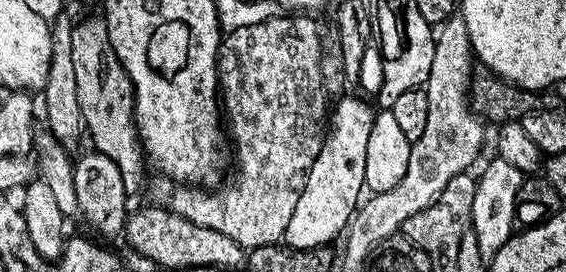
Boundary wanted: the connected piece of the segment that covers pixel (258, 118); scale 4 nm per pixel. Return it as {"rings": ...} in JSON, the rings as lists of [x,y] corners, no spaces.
{"rings":[[[293,16],[297,18],[268,18],[266,22],[251,24],[247,28],[230,30],[224,35],[221,49],[217,52],[217,80],[219,83],[219,94],[223,99],[223,114],[227,119],[227,134],[231,139],[231,150],[237,153],[237,179],[221,188],[190,188],[185,184],[161,184],[153,190],[153,194],[162,207],[168,208],[174,214],[183,216],[203,228],[215,228],[215,232],[223,232],[223,236],[231,236],[231,240],[238,242],[240,246],[252,248],[254,246],[272,246],[280,243],[287,232],[287,223],[291,221],[291,215],[295,212],[295,204],[299,204],[299,196],[303,196],[303,188],[307,184],[307,176],[311,172],[311,164],[319,156],[319,152],[325,143],[327,133],[327,110],[325,114],[325,102],[327,95],[325,85],[321,79],[321,39],[322,31],[317,31],[317,26],[309,16]]]}

